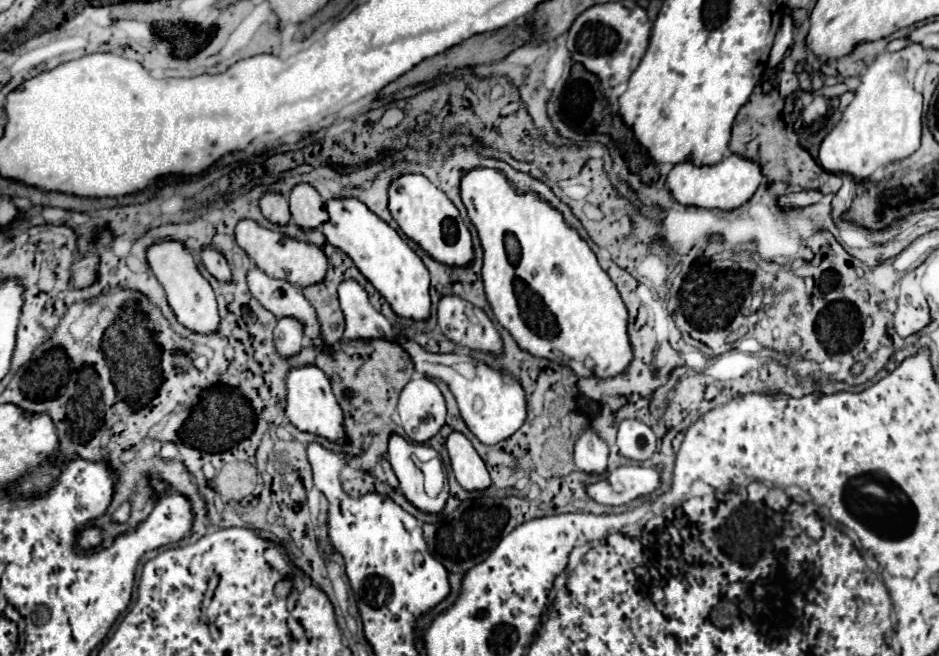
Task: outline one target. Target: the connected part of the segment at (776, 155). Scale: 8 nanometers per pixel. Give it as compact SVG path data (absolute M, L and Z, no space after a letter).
M758 85L752 91L750 99L738 111L738 117L732 127L730 153L760 165L760 171L768 181L782 181L790 187L802 189L818 189L820 193L836 193L842 185L842 179L834 173L824 171L810 157L810 153L798 145L798 133L792 129L792 123L788 127L784 121L784 105L786 101L778 95L778 89L764 95Z

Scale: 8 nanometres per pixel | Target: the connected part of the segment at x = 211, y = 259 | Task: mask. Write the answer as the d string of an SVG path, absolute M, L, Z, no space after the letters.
M208 249L208 251L202 251L202 263L206 265L208 273L210 273L212 277L216 277L218 281L224 281L224 283L228 283L228 281L232 279L230 267L228 267L228 263L226 263L224 255L220 255L218 251L212 251L212 249Z

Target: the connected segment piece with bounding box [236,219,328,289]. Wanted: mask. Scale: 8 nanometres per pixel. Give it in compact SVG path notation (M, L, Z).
M244 219L236 225L236 241L246 251L246 255L254 261L254 265L260 271L264 271L268 277L290 281L292 285L298 285L302 289L316 285L316 283L324 281L324 277L326 277L326 269L328 269L326 255L322 253L320 247L316 247L312 243L296 241L296 239L290 239L276 231L268 231L250 219Z

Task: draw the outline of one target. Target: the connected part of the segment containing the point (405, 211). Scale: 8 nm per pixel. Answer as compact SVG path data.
M402 175L390 185L390 213L404 235L424 249L432 259L448 267L470 267L474 261L472 237L456 205L436 189L424 175Z

